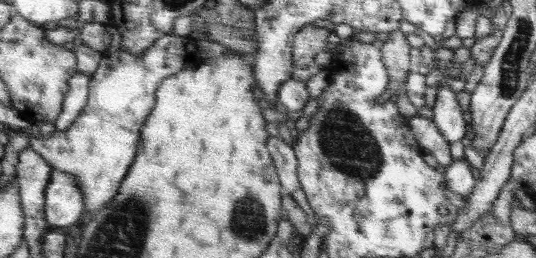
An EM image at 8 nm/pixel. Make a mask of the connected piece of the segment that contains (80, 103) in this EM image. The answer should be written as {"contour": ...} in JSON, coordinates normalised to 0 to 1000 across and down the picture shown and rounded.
{"contour":[[[146,283],[127,310],[127,357],[119,372],[116,434],[99,484],[104,508],[119,508],[160,411],[170,291]]]}

